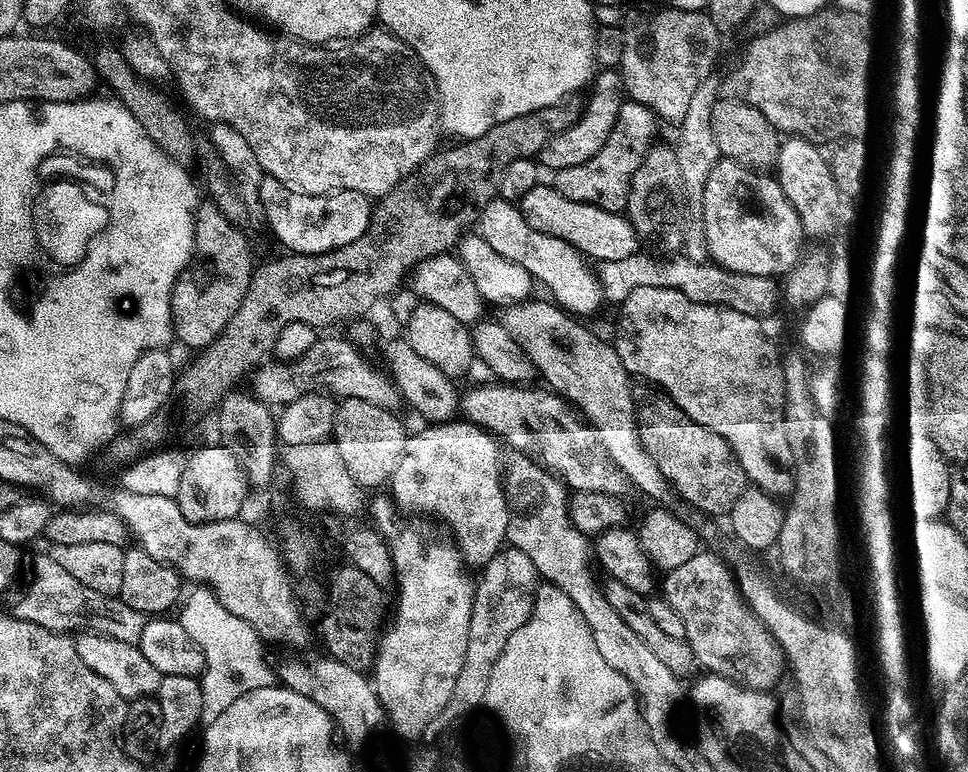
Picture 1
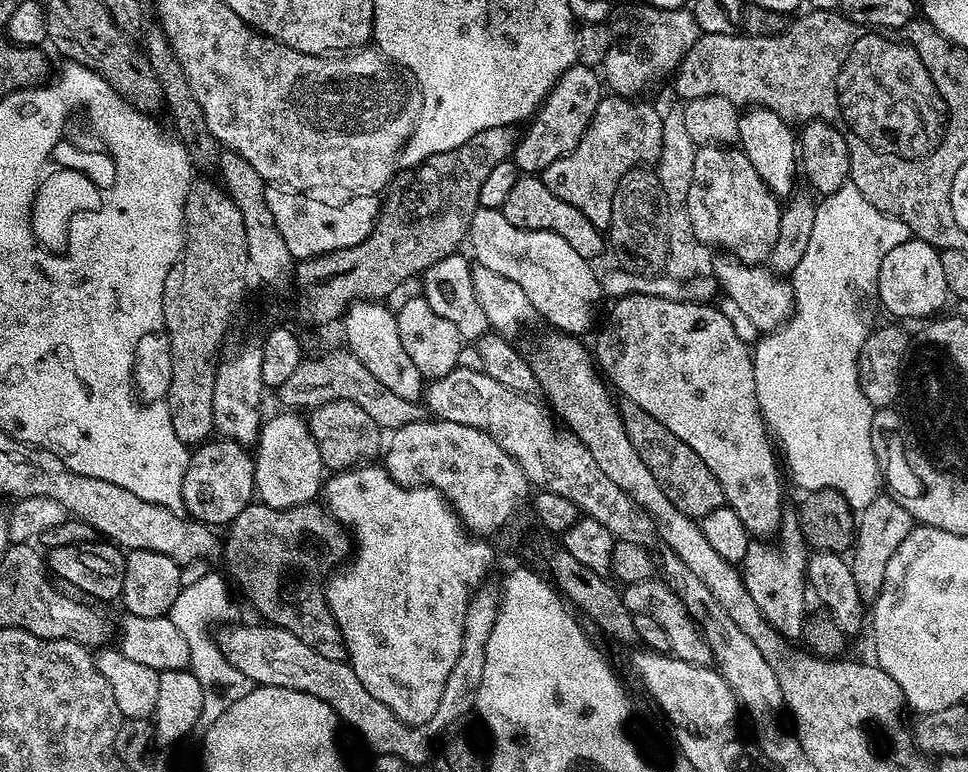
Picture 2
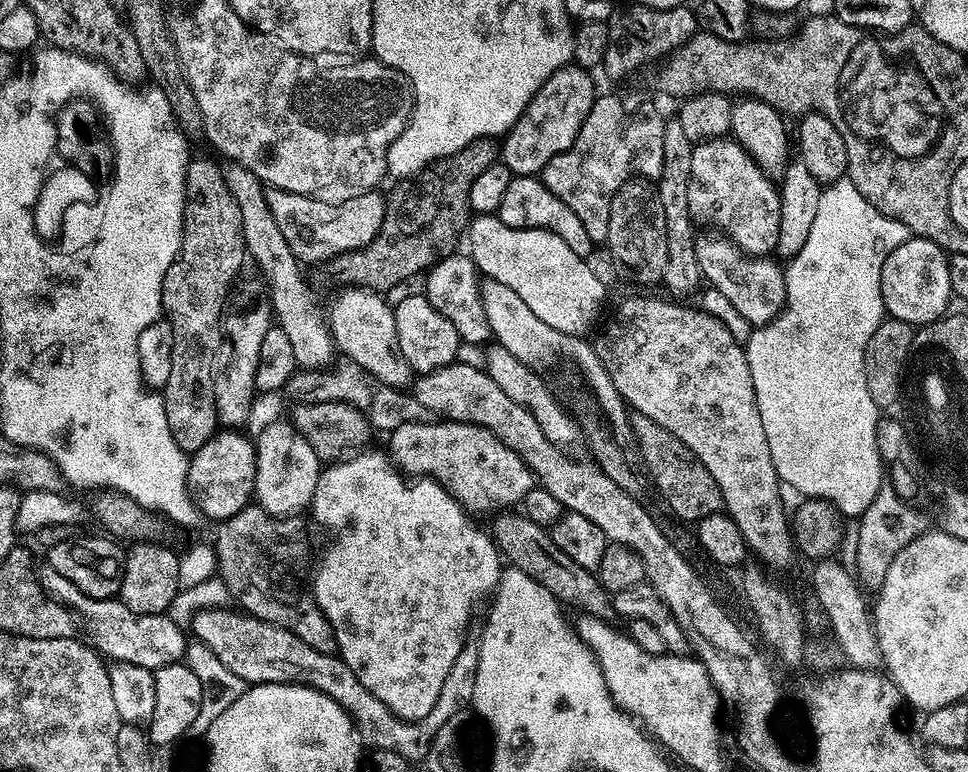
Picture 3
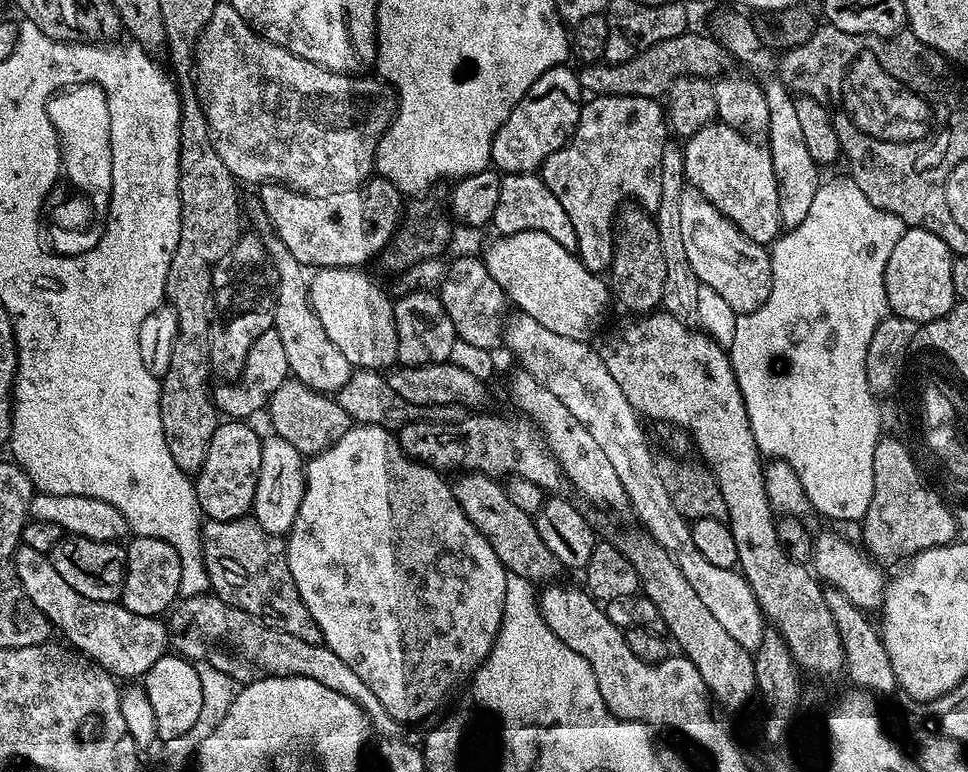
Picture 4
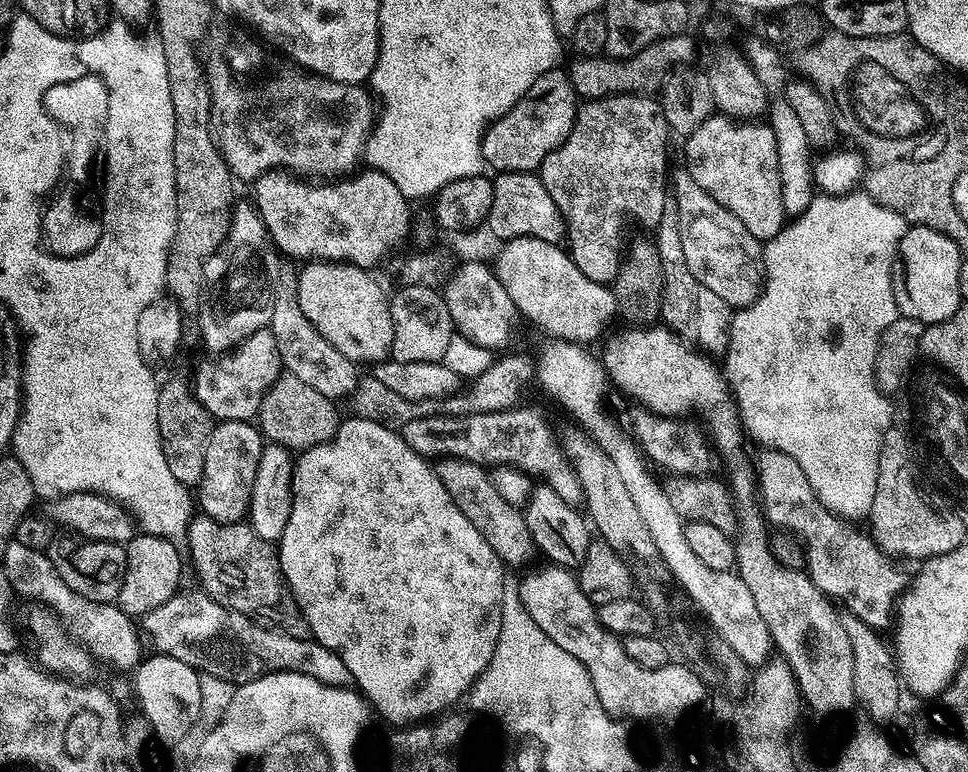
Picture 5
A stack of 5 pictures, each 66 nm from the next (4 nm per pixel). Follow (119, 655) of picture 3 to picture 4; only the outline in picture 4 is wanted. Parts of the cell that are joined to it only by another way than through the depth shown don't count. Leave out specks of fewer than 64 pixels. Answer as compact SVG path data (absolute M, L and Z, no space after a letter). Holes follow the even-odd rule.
M25 546L17 548L10 560L10 568L15 578L23 588L36 600L44 611L51 613L51 623L77 648L85 652L91 663L99 664L114 678L132 676L128 678L143 677L145 672L158 662L158 658L166 655L166 632L160 628L151 616L136 616L126 610L123 604L113 602L98 602L90 598L82 598L78 590L73 590L54 570L51 559Z

